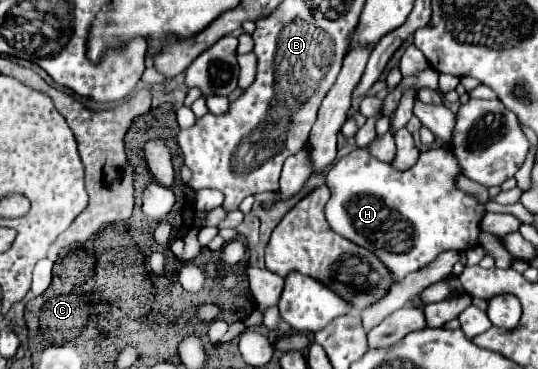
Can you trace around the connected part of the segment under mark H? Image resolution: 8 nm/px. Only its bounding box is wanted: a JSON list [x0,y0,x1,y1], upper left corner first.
[326,148,486,280]

